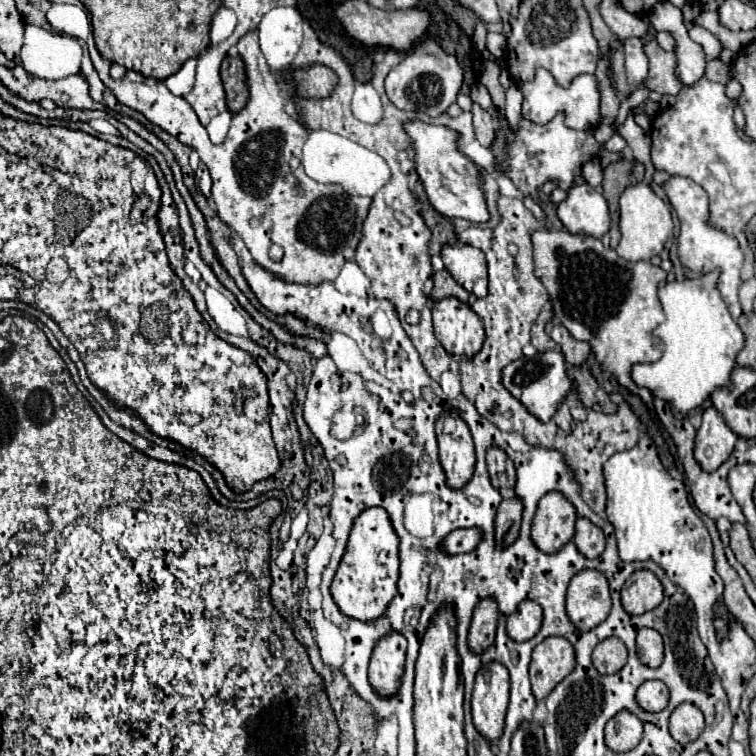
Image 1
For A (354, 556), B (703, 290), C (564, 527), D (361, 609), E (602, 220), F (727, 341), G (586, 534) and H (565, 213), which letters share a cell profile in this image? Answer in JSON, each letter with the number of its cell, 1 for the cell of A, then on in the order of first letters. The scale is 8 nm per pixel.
{"A":1,"B":2,"C":3,"D":1,"E":4,"F":2,"G":5,"H":4}

